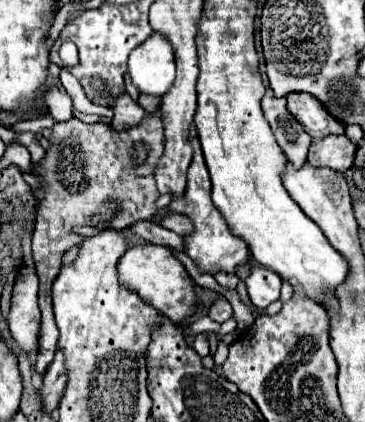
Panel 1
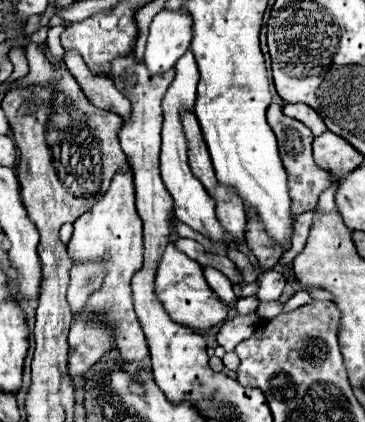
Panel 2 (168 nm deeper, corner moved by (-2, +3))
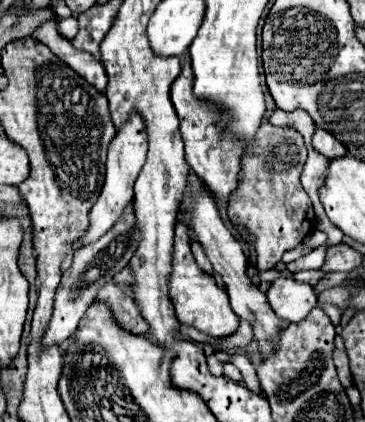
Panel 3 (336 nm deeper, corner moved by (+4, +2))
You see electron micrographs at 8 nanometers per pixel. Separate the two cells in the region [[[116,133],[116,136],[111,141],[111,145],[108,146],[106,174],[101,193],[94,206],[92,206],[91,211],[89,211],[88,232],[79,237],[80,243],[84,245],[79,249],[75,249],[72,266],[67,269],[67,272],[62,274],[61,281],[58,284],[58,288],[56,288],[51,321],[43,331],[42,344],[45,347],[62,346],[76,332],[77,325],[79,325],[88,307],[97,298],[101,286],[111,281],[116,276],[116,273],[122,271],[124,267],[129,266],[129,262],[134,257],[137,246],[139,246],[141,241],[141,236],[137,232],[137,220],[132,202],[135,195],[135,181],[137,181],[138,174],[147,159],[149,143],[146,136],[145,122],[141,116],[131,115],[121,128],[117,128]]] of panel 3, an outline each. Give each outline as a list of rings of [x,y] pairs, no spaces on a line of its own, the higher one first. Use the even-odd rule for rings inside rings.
[[[131,115],[121,128],[117,128],[116,136],[112,139],[107,150],[106,174],[101,193],[89,211],[89,228],[86,234],[79,237],[82,244],[90,244],[103,237],[111,227],[123,217],[123,212],[132,204],[134,185],[138,174],[147,159],[148,139],[145,122],[139,115]]]
[[[130,204],[123,212],[123,217],[103,237],[75,249],[72,266],[62,274],[61,281],[56,288],[51,321],[43,331],[43,346],[62,346],[76,332],[77,325],[88,307],[97,298],[101,286],[111,281],[124,267],[129,266],[140,241],[141,236],[137,232],[134,205]]]

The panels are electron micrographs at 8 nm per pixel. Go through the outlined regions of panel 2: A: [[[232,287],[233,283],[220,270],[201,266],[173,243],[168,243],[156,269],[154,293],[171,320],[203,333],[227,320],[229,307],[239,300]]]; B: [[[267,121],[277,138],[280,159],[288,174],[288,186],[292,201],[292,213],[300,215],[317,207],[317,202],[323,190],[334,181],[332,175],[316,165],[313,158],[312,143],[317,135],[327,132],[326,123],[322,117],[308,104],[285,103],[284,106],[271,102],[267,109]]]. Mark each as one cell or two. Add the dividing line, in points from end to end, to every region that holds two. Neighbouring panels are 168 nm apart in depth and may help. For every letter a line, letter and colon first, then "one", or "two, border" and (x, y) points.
A: two, border (203, 267), (202, 272), (205, 282), (217, 298), (228, 307)
B: two, border (283, 107), (282, 111), (286, 115), (301, 121), (315, 136)

